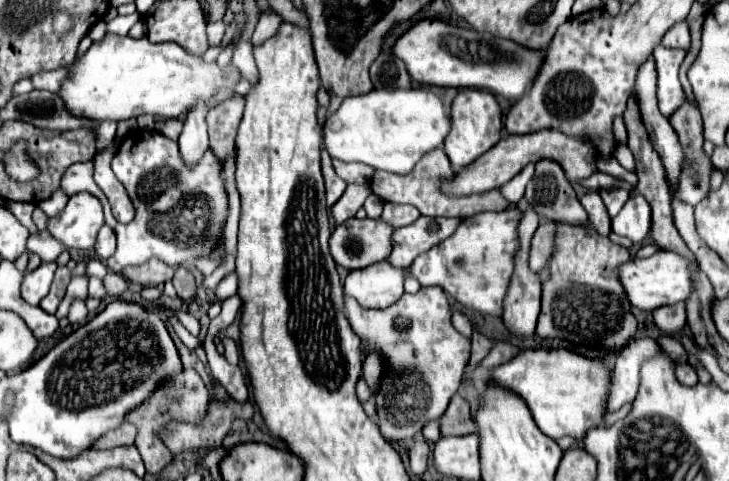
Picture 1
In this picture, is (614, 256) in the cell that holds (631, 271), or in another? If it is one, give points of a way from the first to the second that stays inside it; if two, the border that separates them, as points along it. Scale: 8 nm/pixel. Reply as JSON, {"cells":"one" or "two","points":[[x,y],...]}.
{"cells":"two","points":[[633,257],[629,262],[623,263],[620,266],[618,276],[635,310]]}

